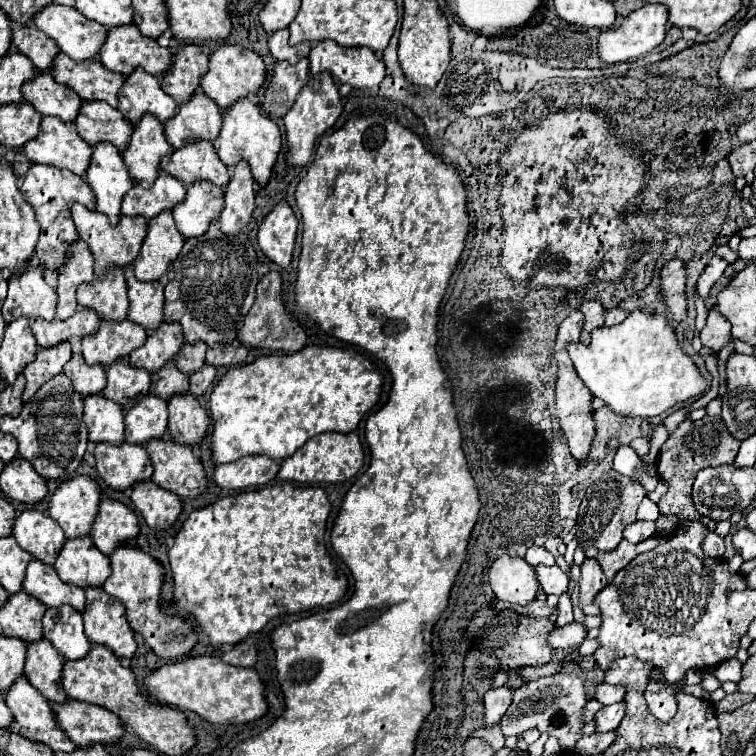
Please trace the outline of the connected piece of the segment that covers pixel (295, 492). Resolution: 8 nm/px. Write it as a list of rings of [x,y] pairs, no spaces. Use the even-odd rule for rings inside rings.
[[[290,483],[284,485],[272,485],[272,487],[264,487],[264,489],[256,489],[256,491],[244,491],[238,493],[234,497],[224,497],[218,499],[216,503],[204,507],[204,509],[196,509],[190,513],[190,517],[184,521],[182,529],[178,531],[178,535],[174,537],[174,545],[168,551],[170,557],[170,567],[174,573],[174,603],[178,611],[190,613],[198,619],[198,623],[204,627],[204,631],[208,633],[212,643],[222,643],[222,645],[236,645],[242,643],[250,633],[258,633],[262,627],[266,627],[268,621],[272,621],[278,615],[284,613],[300,613],[300,611],[308,611],[314,607],[326,607],[330,603],[340,601],[346,591],[348,591],[348,579],[339,573],[337,567],[332,563],[332,557],[328,555],[326,549],[326,519],[330,515],[330,501],[324,493],[322,487],[296,487]]]

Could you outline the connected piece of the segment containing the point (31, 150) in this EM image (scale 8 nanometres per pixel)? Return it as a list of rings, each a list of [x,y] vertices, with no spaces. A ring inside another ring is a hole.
[[[46,117],[42,119],[40,135],[24,145],[24,153],[34,163],[54,165],[84,177],[90,165],[92,147],[82,141],[78,131],[74,131],[74,125]]]

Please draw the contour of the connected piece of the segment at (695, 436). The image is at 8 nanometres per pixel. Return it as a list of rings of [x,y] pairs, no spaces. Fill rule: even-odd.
[[[704,417],[704,425],[698,429],[698,421],[686,419],[682,421],[674,433],[670,433],[668,441],[660,447],[658,459],[656,459],[656,471],[658,477],[668,483],[668,491],[660,497],[658,507],[662,515],[676,515],[680,521],[700,521],[702,515],[696,511],[692,501],[692,483],[700,469],[704,467],[720,467],[726,463],[734,463],[738,455],[740,441],[732,439],[726,431],[726,425],[720,417]]]

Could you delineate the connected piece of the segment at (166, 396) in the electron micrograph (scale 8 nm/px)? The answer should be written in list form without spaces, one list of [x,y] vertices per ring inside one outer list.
[[[166,367],[166,371],[158,371],[158,375],[150,377],[152,377],[150,393],[154,393],[164,401],[170,401],[172,395],[184,395],[190,389],[188,377],[182,375],[176,367]]]

